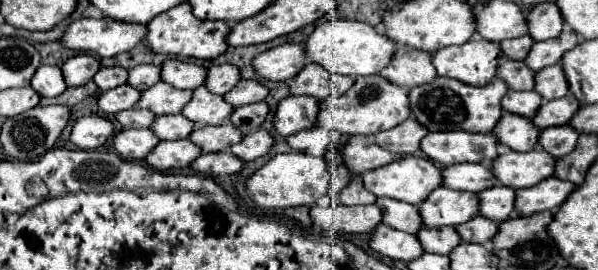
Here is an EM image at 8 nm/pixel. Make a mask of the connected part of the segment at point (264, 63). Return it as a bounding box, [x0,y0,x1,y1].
[253,44,305,82]

